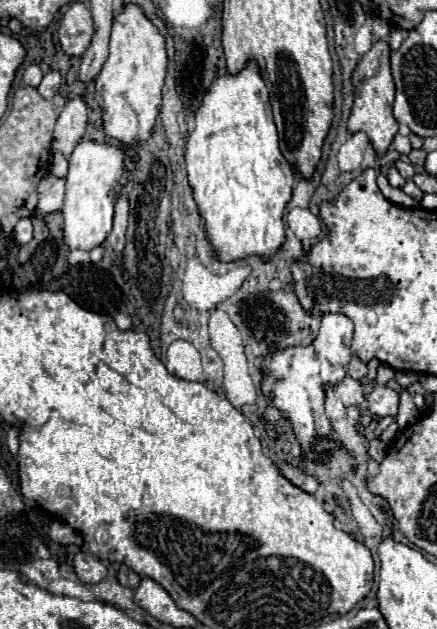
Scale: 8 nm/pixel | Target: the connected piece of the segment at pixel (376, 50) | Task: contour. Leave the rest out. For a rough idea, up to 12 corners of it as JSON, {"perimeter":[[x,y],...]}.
{"perimeter":[[376,42],[354,74],[346,128],[378,156],[392,144],[390,46]]}

